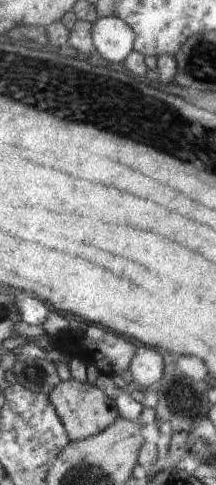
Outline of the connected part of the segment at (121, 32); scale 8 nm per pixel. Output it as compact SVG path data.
M118 16L102 17L93 25L93 45L102 59L123 63L134 50L136 35Z

